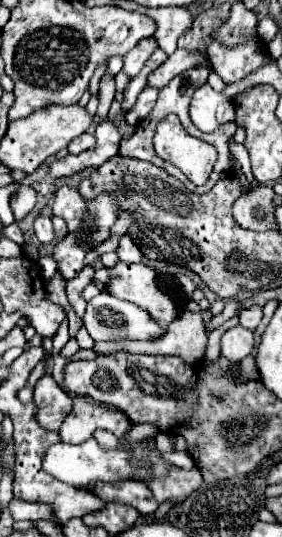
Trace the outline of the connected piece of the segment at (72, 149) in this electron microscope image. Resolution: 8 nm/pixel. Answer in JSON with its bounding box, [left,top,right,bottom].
[68,133,94,155]

